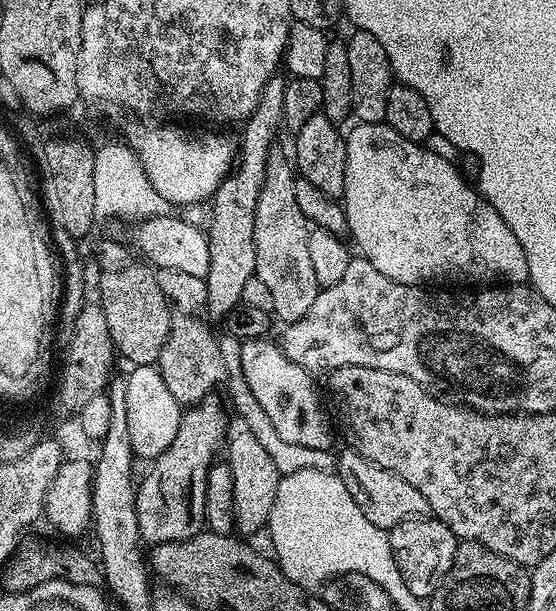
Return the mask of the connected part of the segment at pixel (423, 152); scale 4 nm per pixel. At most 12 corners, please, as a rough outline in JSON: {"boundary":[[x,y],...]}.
{"boundary":[[346,131],[349,238],[406,286],[528,281],[449,159]]}

